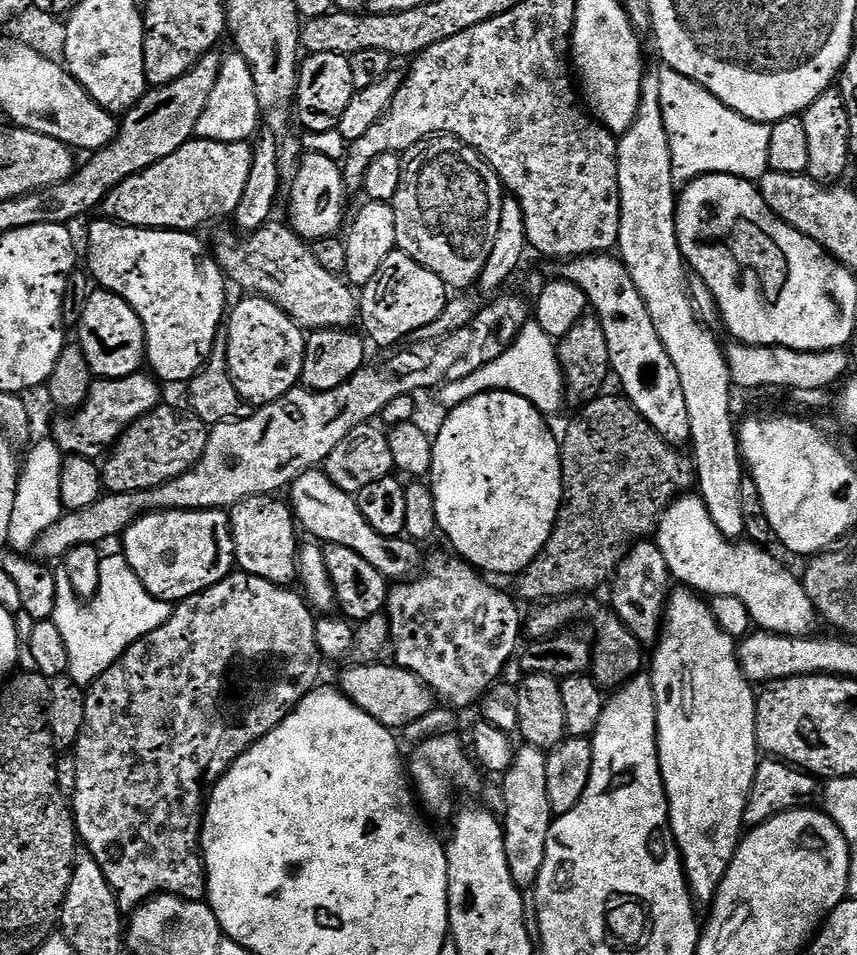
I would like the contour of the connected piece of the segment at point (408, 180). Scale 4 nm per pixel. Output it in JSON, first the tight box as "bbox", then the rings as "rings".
{"bbox":[390,134,506,290],"rings":[[[443,134],[421,140],[408,149],[398,194],[390,201],[394,210],[396,247],[414,258],[418,266],[426,266],[430,274],[438,274],[449,289],[468,290],[471,284],[473,287],[479,281],[482,266],[490,256],[490,246],[494,246],[494,234],[498,234],[505,199],[506,189],[499,176],[471,146],[455,136]]]}

